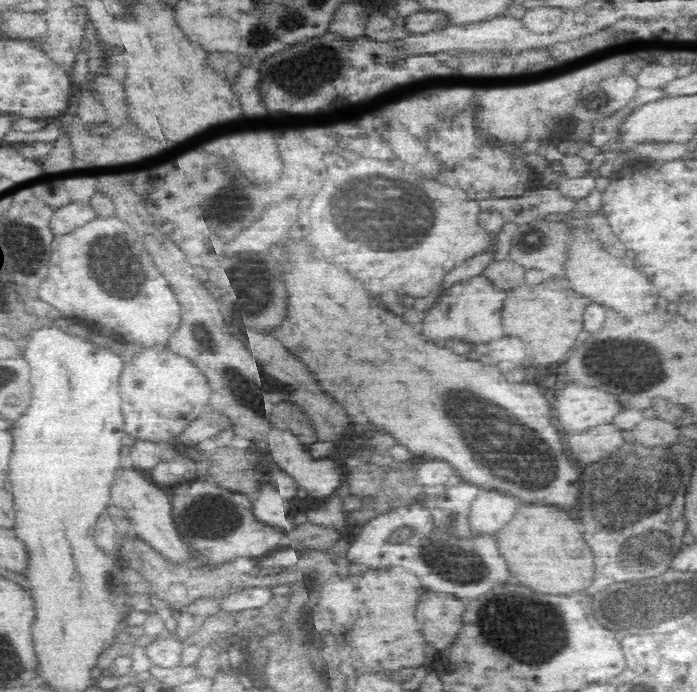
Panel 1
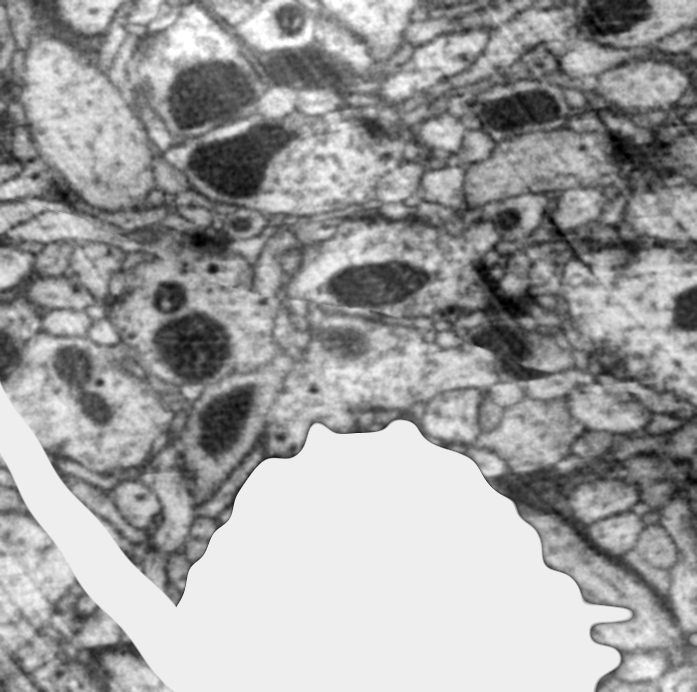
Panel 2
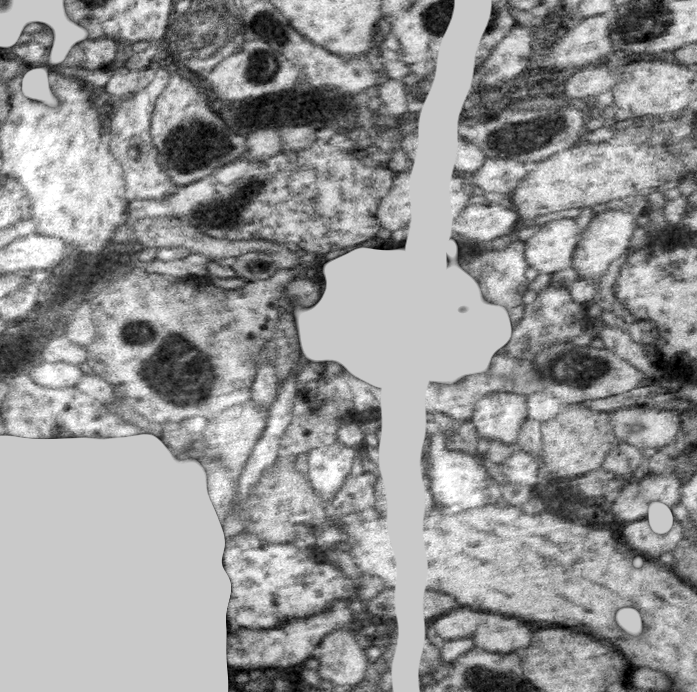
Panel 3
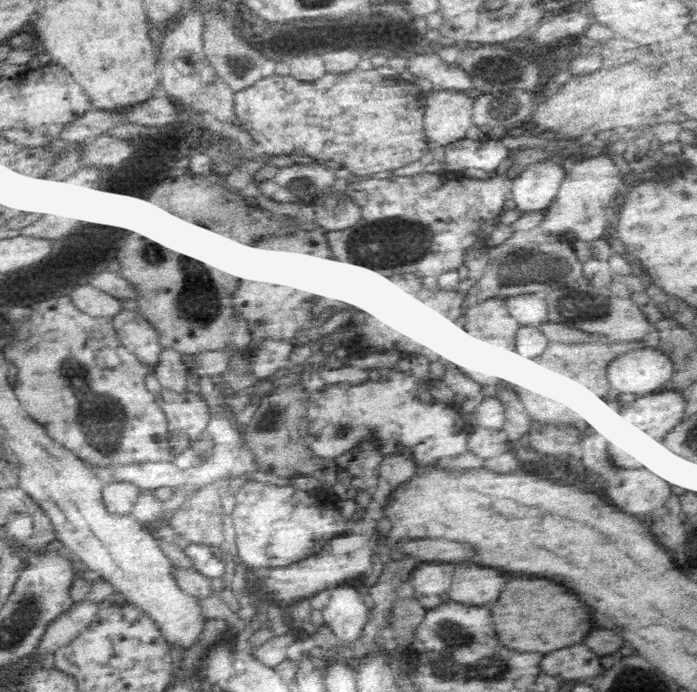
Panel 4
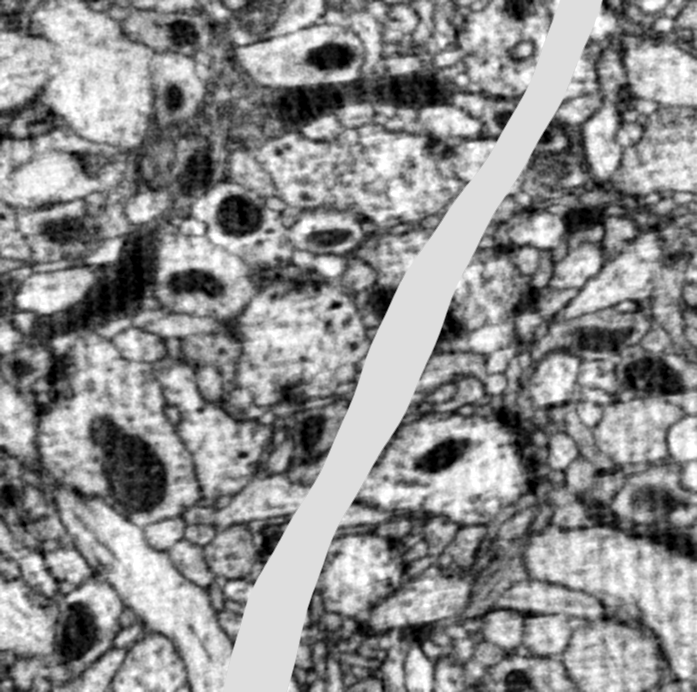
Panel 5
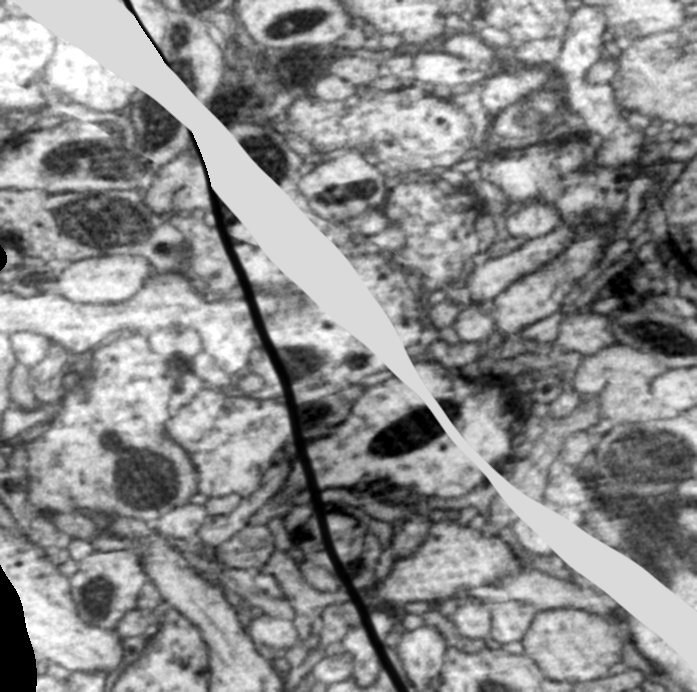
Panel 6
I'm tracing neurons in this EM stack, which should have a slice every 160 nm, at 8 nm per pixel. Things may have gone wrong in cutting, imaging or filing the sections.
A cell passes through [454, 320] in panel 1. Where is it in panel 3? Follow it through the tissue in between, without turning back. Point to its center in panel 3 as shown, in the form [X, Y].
[497, 417]

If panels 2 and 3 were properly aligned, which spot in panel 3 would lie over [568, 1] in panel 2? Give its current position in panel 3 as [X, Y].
[585, 19]

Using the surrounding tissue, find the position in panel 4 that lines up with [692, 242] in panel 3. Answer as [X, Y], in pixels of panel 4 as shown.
[688, 182]

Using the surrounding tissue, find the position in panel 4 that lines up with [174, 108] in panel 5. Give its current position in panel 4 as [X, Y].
[165, 42]

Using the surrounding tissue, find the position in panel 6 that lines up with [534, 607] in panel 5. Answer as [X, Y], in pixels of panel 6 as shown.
[502, 592]

